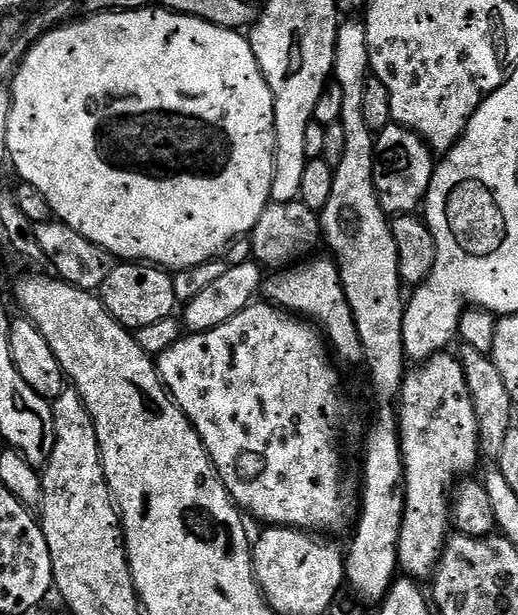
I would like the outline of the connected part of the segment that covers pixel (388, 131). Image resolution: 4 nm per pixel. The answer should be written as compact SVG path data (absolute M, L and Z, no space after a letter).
M394 123L384 127L375 137L375 162L373 183L379 205L388 215L411 215L424 204L431 175L436 162L427 142L421 140L412 129Z

